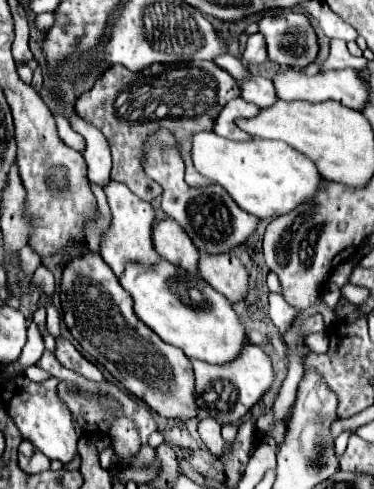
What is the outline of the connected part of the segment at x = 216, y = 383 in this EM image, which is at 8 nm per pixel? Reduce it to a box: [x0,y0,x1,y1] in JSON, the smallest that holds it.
[190,345,274,423]

